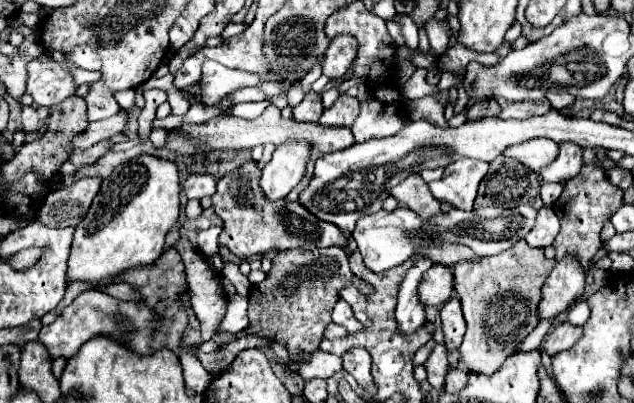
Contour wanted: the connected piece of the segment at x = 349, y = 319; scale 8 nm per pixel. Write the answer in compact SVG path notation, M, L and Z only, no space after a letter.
M342 298L336 302L336 306L334 306L334 310L332 310L332 322L344 326L350 334L356 334L356 332L360 332L360 330L364 328L364 326L354 318L352 308L348 306L348 302L344 302Z

